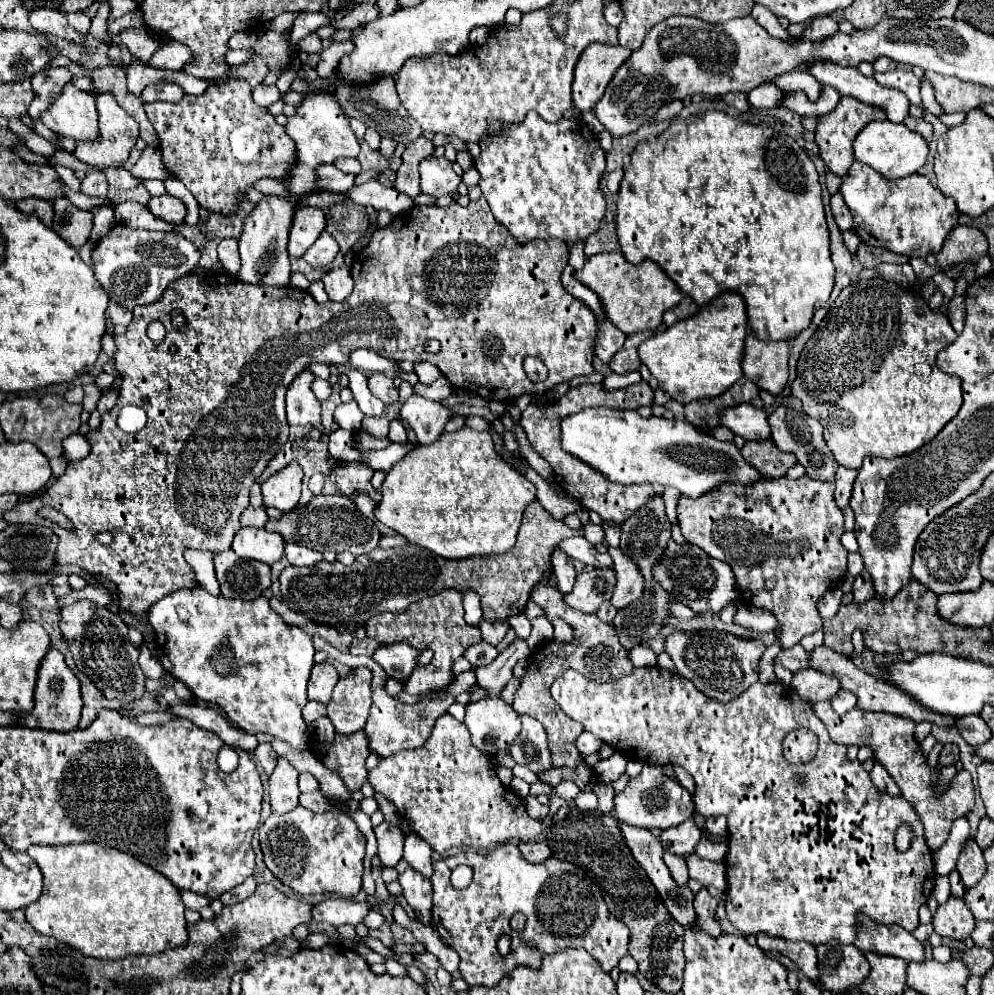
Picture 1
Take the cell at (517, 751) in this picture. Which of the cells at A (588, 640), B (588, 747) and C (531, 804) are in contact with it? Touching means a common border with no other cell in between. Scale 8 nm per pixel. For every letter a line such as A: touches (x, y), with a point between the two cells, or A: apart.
A: touches (544, 731)
B: apart
C: apart

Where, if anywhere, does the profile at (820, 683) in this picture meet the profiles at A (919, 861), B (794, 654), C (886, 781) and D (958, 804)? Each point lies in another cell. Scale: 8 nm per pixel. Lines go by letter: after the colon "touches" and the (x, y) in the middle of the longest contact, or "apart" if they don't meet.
A: touches (800, 696)
B: touches (801, 668)
C: apart
D: touches (821, 701)

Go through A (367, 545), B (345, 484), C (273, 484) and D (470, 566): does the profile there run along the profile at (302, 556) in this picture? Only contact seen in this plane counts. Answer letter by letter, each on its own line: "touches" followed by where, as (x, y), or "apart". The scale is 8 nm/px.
A: touches (305, 546)
B: apart
C: apart
D: touches (305, 567)

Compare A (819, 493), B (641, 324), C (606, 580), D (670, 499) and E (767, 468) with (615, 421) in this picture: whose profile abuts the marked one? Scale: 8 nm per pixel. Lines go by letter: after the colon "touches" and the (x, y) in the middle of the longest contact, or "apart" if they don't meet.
A: touches (722, 484)
B: apart
C: apart
D: touches (675, 488)
E: touches (753, 465)

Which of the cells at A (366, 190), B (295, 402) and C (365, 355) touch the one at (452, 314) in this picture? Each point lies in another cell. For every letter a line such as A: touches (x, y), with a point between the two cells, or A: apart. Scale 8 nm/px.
A: touches (403, 211)
B: touches (286, 392)
C: touches (360, 348)

